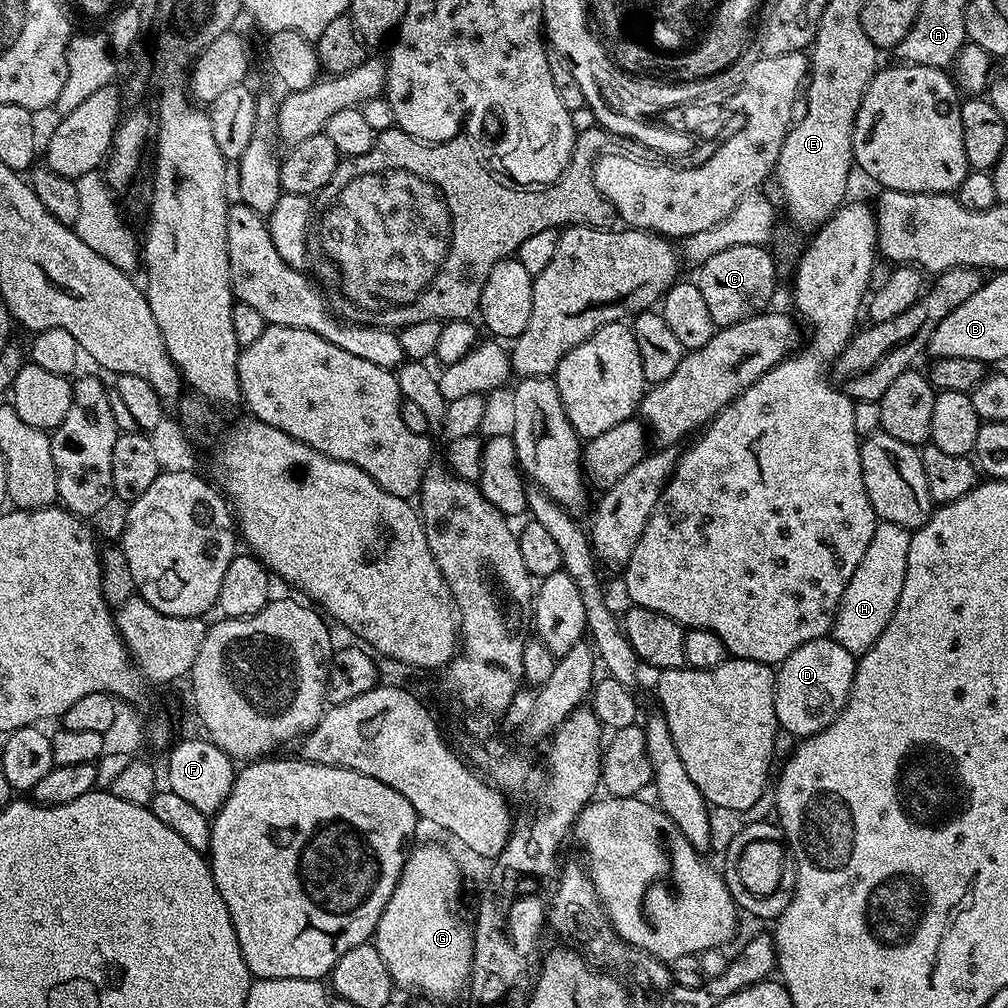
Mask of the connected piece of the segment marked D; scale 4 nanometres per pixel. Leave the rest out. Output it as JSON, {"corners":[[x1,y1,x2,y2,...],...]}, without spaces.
{"corners":[[811,640,790,654,775,669,774,714,776,723,795,738,813,736,822,731,848,702,854,682,857,657,836,640]]}

